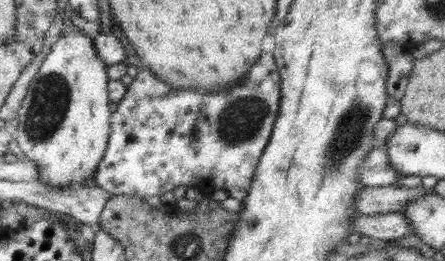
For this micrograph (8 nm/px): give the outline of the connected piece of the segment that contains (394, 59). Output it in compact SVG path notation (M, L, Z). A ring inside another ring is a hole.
M385 43L380 50L387 66L385 79L386 95L388 98L400 100L412 70L412 56L409 51L399 48L395 43Z

